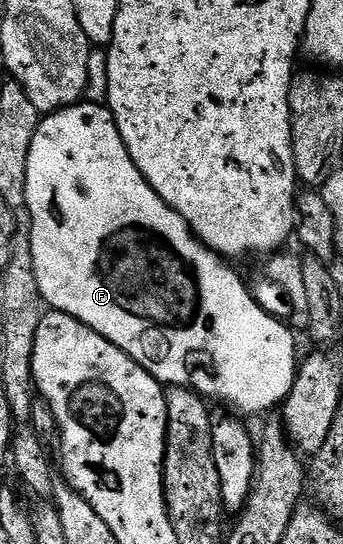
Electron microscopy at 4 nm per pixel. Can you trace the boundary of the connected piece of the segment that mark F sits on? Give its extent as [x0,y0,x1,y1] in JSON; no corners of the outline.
[26,100,298,414]

